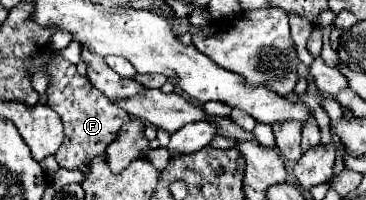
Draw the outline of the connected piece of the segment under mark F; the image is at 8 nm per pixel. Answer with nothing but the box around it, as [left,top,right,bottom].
[45,54,131,172]

